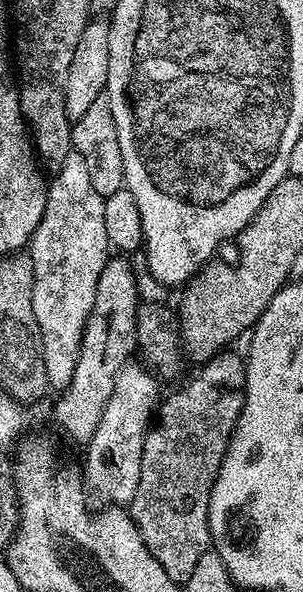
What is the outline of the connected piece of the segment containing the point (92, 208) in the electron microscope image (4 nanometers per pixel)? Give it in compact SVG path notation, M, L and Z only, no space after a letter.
M72 152L62 162L62 170L58 170L47 181L48 193L46 194L46 210L42 210L42 222L38 222L38 230L34 230L30 241L30 255L34 262L34 318L38 318L38 330L42 338L42 358L46 362L46 378L48 387L52 390L62 390L70 386L74 378L74 366L78 366L78 352L82 346L82 332L86 326L86 318L90 314L90 306L94 306L94 290L98 286L98 274L102 274L102 266L110 259L110 245L106 238L106 217L102 215L104 209L104 197L94 190L94 185L90 183L90 173L86 170L86 161L82 159L82 154Z

